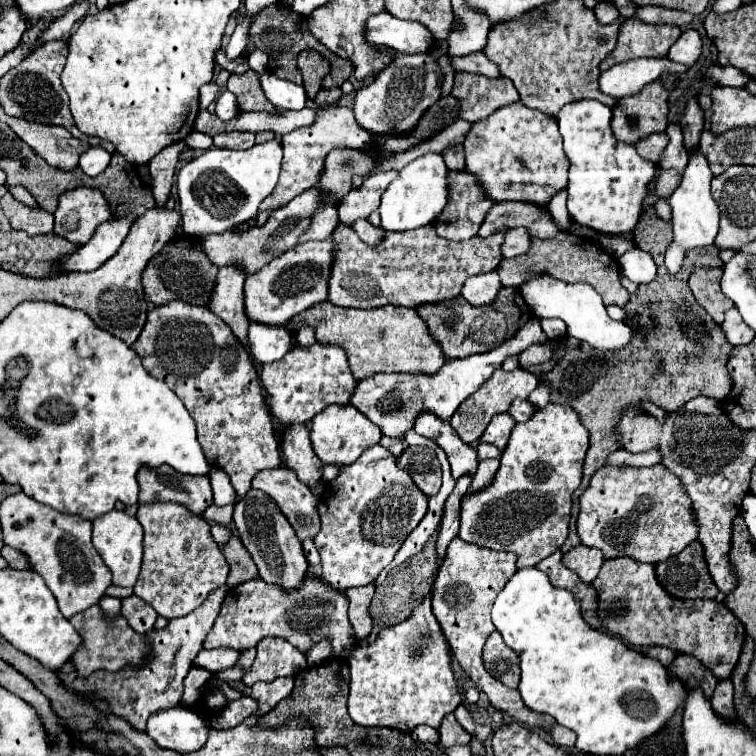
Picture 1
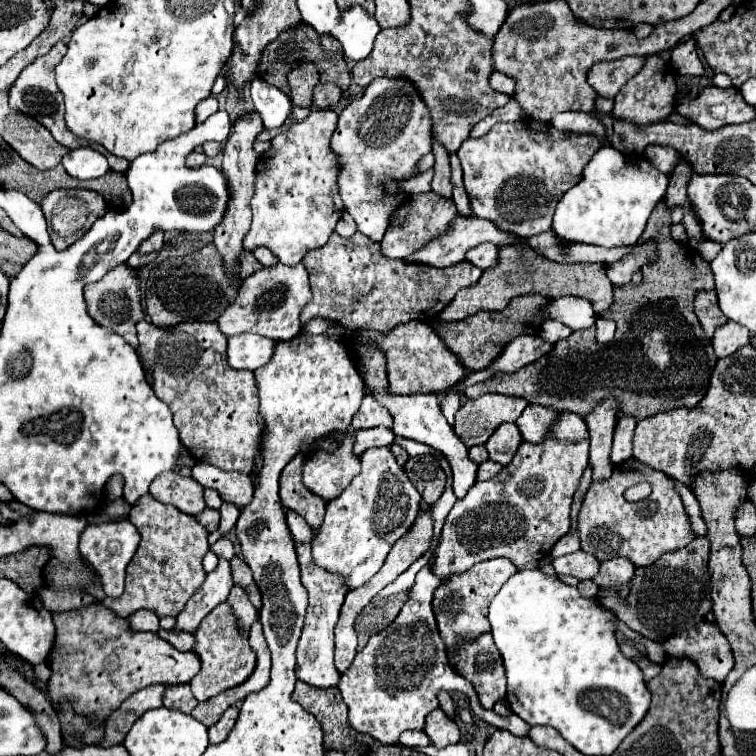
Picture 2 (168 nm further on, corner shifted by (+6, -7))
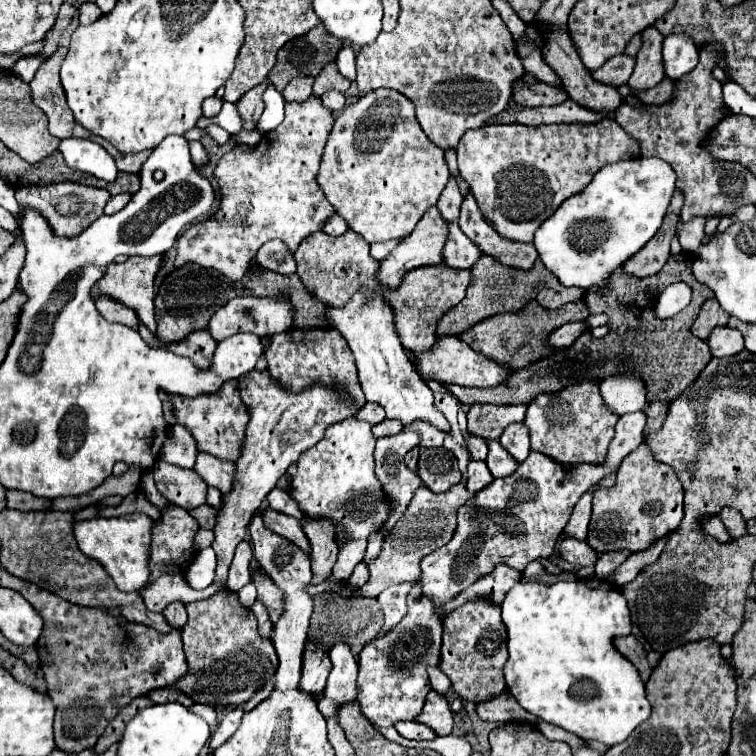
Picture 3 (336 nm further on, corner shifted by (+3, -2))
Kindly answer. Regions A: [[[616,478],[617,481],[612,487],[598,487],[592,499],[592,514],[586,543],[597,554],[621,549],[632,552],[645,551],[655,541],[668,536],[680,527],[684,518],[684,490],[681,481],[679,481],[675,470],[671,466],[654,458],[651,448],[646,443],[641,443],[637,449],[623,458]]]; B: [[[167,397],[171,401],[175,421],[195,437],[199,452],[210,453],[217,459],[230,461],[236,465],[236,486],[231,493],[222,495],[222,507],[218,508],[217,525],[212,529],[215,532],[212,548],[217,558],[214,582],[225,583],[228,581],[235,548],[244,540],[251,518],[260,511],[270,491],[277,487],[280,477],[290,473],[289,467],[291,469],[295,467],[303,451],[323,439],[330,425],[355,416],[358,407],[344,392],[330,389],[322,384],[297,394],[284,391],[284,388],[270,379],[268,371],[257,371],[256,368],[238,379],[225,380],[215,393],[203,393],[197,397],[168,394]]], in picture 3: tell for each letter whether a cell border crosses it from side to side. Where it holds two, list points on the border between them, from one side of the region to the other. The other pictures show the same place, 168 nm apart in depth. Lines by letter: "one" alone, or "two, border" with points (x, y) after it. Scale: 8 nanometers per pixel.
A: one
B: two, border (238, 379), (239, 393), (248, 408), (249, 418), (244, 431), (240, 456), (235, 463)

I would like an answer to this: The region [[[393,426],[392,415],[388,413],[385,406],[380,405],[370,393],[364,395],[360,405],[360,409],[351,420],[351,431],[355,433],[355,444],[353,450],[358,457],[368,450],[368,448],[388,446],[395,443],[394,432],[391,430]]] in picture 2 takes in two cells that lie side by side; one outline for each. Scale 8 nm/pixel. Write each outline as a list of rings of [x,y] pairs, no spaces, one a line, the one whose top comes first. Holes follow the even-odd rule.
[[[370,393],[364,395],[360,409],[351,420],[351,431],[376,428],[383,426],[391,428],[393,426],[392,415],[388,413],[385,406],[380,405]]]
[[[376,426],[376,428],[369,428],[355,431],[355,444],[353,450],[358,457],[368,450],[368,448],[388,446],[395,443],[394,432],[391,428],[383,426]]]

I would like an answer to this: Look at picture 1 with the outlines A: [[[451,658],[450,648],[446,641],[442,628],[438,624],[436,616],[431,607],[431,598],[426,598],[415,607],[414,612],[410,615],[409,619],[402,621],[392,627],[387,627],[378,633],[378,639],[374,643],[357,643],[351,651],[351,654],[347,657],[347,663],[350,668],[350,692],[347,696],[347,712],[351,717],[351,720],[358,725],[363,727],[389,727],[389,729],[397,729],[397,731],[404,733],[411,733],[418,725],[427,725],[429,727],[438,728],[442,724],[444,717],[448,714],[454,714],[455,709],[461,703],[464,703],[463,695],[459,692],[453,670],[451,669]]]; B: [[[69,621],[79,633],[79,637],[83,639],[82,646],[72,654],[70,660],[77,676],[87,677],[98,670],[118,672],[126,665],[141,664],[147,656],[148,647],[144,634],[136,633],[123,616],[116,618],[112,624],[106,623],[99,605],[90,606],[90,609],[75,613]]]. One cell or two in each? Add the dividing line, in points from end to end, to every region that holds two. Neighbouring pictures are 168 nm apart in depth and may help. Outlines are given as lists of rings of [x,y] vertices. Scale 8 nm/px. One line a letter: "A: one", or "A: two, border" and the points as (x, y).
A: one
B: one

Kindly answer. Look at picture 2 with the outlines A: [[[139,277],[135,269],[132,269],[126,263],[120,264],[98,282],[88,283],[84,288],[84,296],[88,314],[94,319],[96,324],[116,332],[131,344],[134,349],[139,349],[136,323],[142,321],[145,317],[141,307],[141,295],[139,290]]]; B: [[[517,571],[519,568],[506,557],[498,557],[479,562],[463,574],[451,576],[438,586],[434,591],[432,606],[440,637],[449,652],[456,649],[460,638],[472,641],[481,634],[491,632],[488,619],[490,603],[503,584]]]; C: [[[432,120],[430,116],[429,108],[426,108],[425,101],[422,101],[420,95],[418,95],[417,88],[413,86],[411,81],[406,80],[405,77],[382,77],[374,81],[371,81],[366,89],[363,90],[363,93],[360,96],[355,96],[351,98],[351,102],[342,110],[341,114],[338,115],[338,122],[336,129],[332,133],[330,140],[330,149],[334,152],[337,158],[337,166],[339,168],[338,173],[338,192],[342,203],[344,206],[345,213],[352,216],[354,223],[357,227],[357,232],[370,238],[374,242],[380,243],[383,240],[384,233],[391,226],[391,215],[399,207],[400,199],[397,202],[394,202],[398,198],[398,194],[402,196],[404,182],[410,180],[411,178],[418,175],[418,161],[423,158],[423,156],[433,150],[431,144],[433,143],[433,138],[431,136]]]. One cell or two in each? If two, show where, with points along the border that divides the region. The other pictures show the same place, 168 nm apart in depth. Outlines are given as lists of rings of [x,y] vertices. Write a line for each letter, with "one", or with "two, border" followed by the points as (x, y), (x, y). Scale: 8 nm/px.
A: one
B: one
C: one

